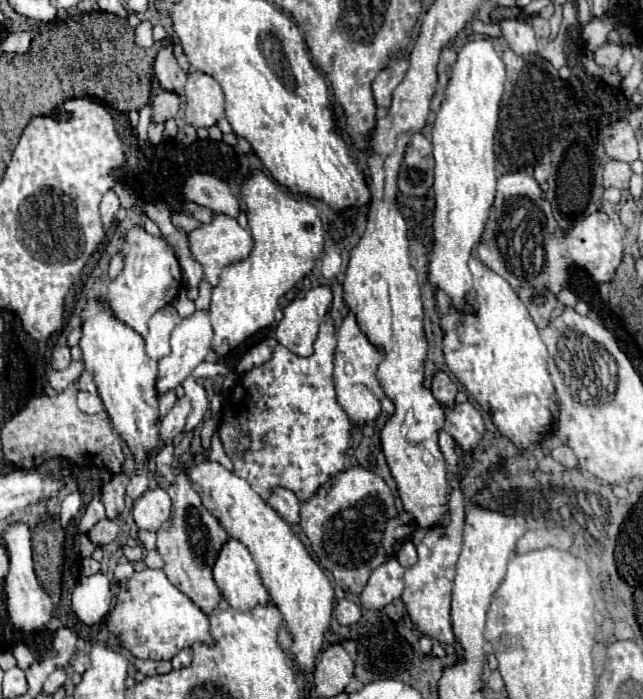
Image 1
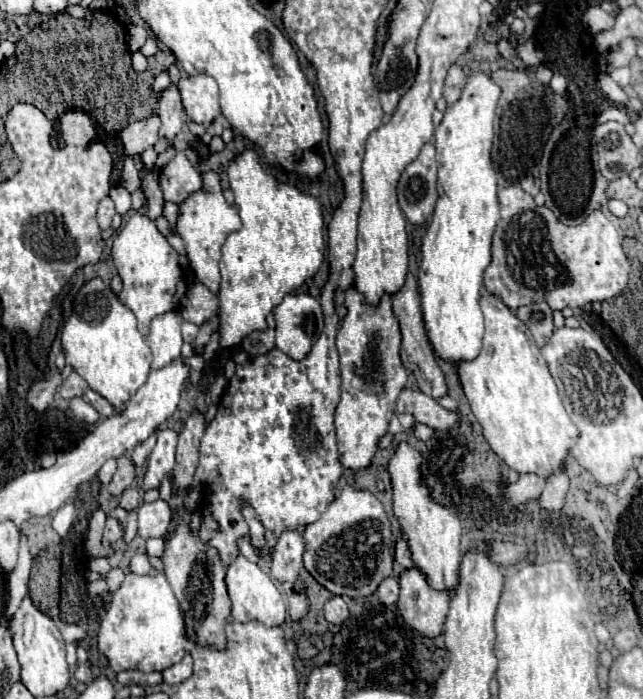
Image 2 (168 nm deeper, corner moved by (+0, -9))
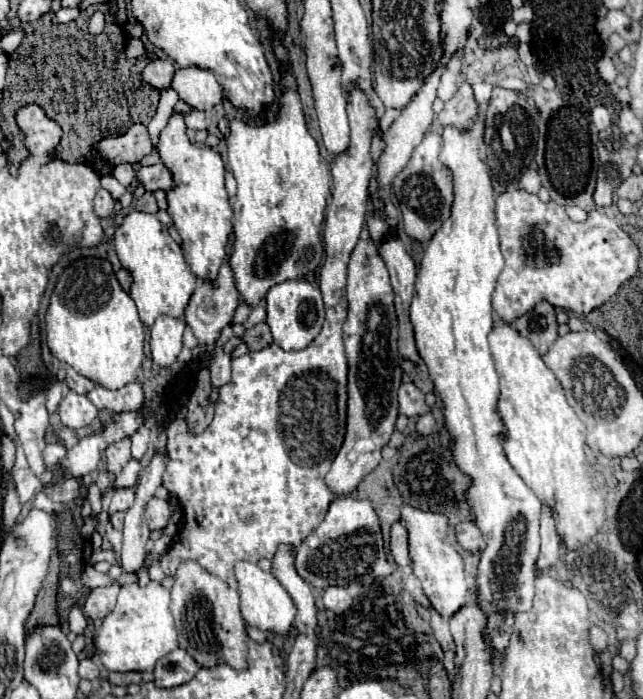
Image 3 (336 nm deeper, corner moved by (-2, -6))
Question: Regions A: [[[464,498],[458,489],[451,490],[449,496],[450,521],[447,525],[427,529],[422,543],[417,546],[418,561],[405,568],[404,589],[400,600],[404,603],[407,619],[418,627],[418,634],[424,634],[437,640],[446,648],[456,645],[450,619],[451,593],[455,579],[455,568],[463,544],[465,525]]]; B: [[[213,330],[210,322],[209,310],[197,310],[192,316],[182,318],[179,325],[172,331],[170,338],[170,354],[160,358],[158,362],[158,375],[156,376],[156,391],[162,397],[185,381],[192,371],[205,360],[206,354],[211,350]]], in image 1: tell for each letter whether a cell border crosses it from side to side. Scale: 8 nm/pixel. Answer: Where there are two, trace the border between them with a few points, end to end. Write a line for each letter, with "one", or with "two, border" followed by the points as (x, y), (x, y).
A: one
B: one

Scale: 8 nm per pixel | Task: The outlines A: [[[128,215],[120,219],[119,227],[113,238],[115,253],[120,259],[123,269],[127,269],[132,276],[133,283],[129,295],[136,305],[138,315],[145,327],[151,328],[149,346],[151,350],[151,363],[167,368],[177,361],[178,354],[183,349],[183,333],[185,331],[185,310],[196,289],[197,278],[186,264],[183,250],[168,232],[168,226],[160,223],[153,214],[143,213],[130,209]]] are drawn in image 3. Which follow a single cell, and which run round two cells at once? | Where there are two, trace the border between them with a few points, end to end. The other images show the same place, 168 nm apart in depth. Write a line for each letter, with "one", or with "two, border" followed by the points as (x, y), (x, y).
A: two, border (183, 321), (167, 314), (160, 314), (150, 325), (151, 327)

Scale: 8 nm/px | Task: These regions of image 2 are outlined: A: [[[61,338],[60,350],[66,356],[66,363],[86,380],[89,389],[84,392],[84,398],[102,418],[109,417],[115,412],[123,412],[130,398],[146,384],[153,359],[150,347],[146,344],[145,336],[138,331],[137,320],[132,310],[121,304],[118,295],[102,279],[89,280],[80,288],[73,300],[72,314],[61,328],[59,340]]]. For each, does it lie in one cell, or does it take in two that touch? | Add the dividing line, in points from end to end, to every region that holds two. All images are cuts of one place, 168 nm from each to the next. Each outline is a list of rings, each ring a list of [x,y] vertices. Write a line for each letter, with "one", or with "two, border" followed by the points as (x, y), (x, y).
A: two, border (89, 389), (91, 388), (99, 393), (115, 411)

